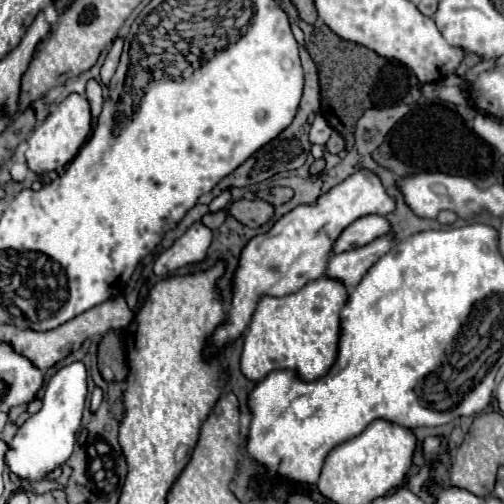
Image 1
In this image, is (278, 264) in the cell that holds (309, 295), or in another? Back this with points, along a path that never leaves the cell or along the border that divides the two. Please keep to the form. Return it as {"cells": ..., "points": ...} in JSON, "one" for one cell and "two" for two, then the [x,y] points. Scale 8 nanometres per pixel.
{"cells":"two","points":[[244,334],[259,301],[264,296],[284,297],[285,295],[296,293],[309,281],[315,281],[321,275],[326,274]]}

